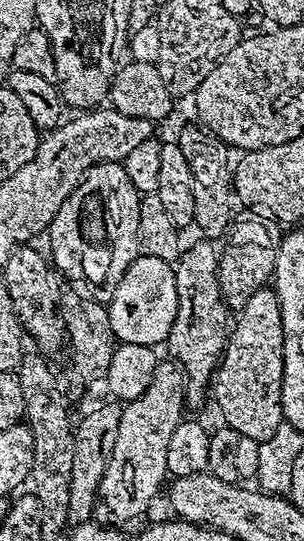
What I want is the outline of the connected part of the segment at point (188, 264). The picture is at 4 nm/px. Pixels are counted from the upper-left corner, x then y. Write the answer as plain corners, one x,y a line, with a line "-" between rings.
203,238
191,249
183,251
173,265
174,281
176,282
176,318
170,327
164,341
165,347
170,347
169,355
174,363
179,364
183,374
186,376
186,399
185,407
198,408
205,400
208,400
208,389
211,387
214,374
218,370
218,365
222,363
222,354
226,350
228,339
228,320
226,315
228,309
222,300
220,286
218,285
218,262
220,252
211,241

